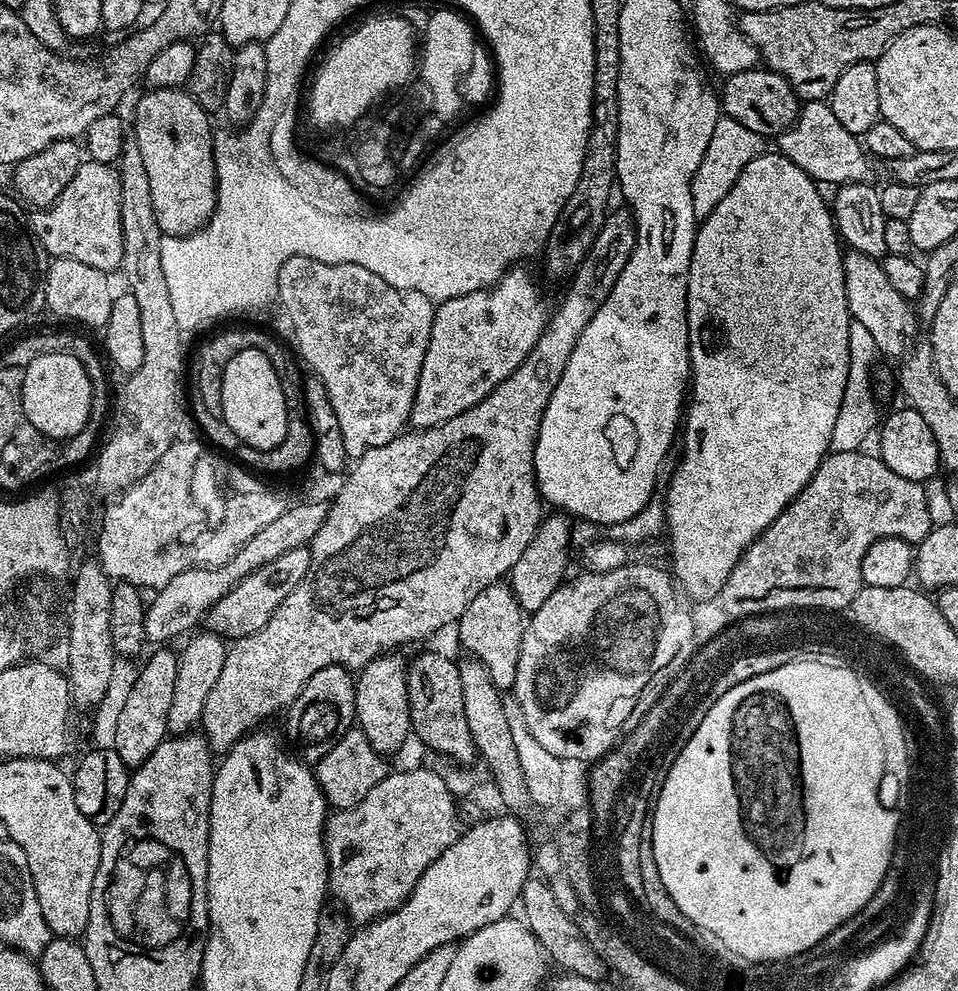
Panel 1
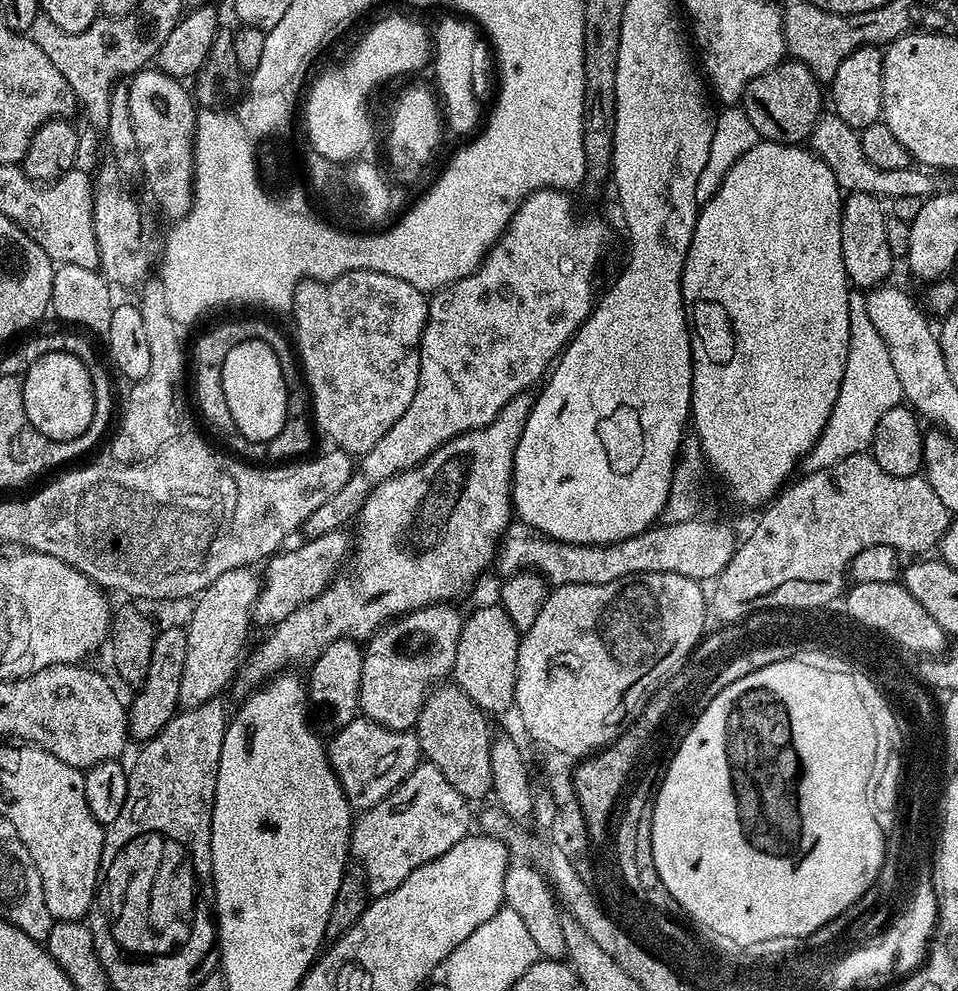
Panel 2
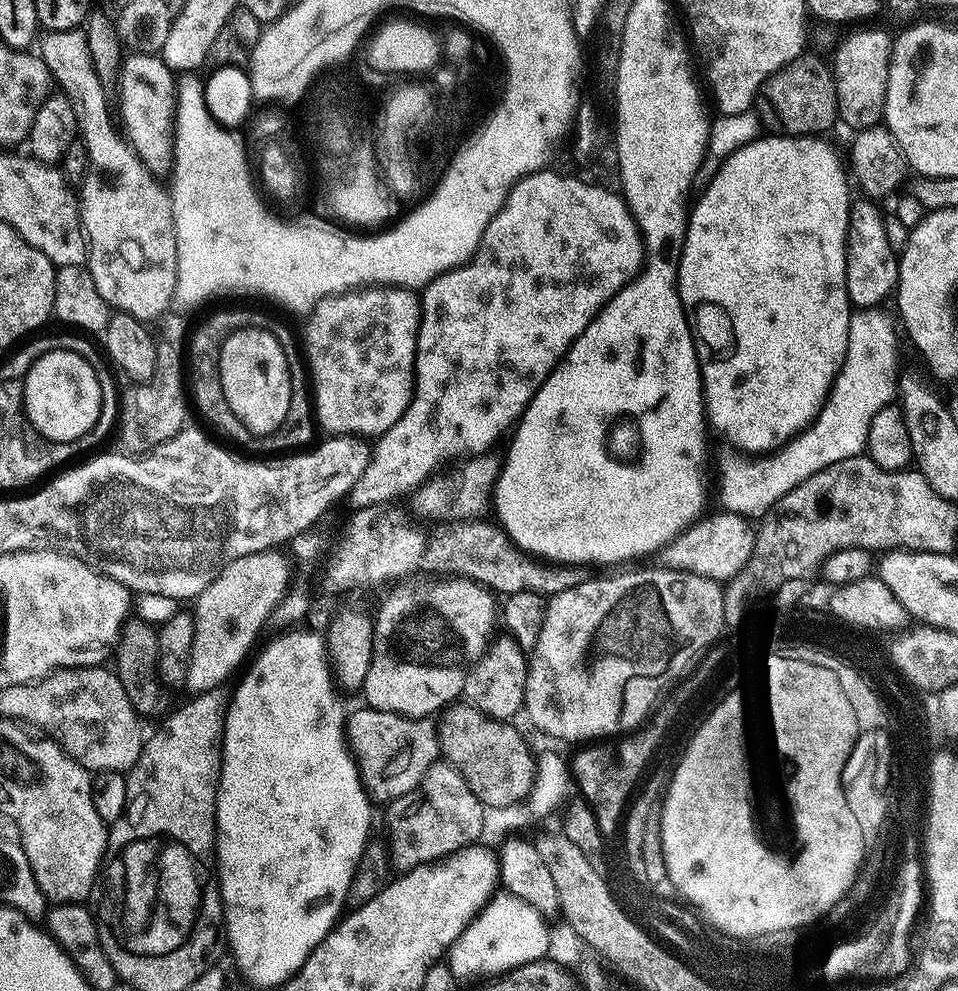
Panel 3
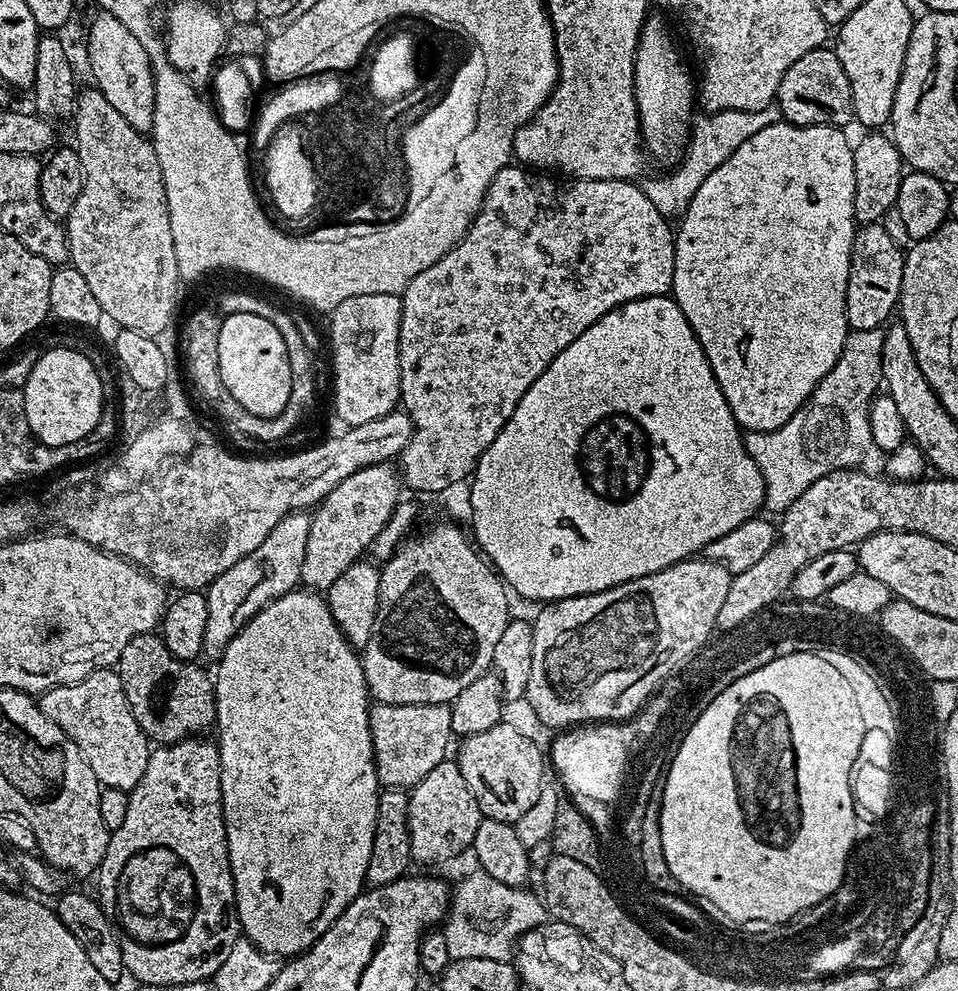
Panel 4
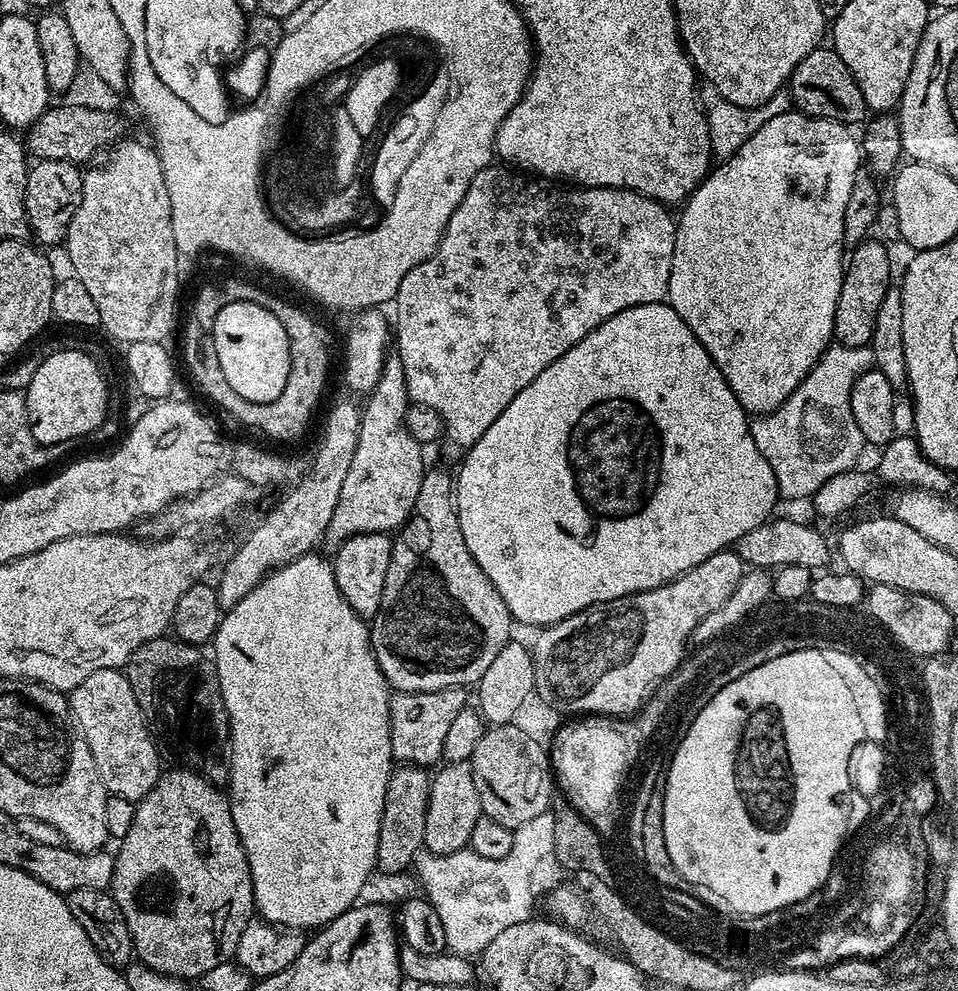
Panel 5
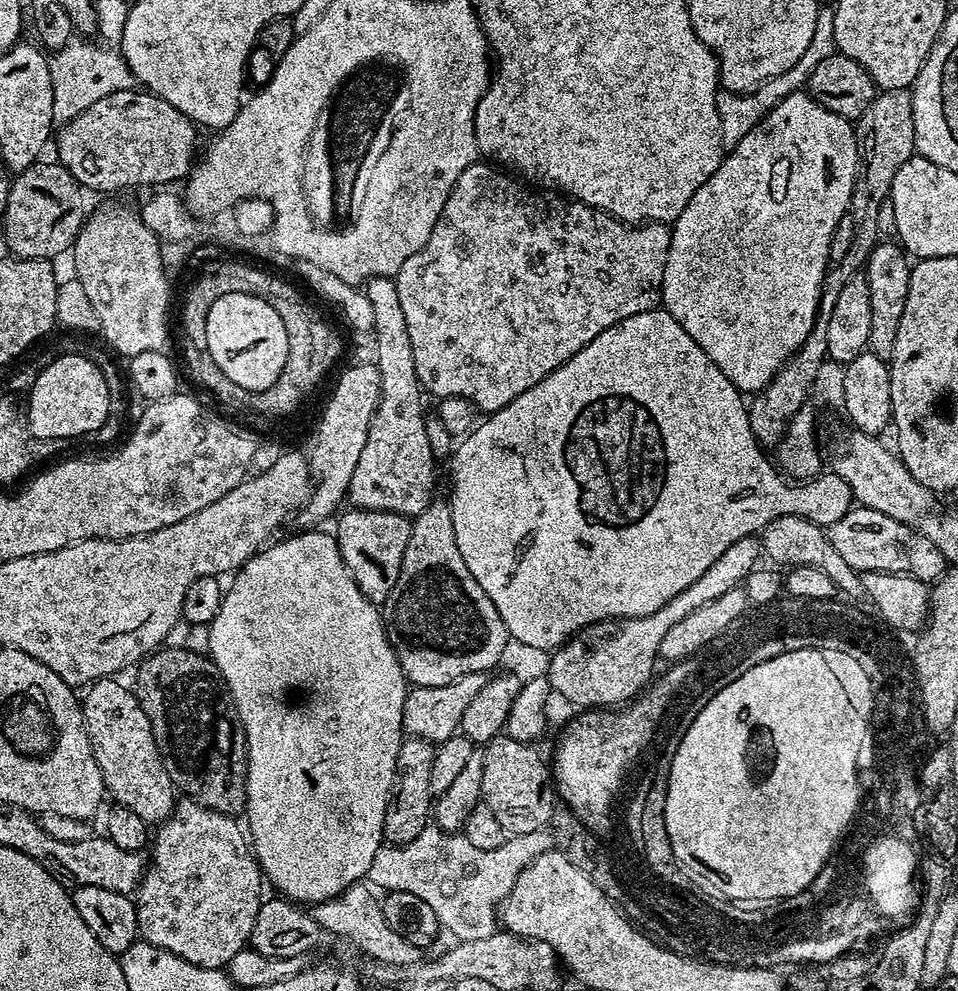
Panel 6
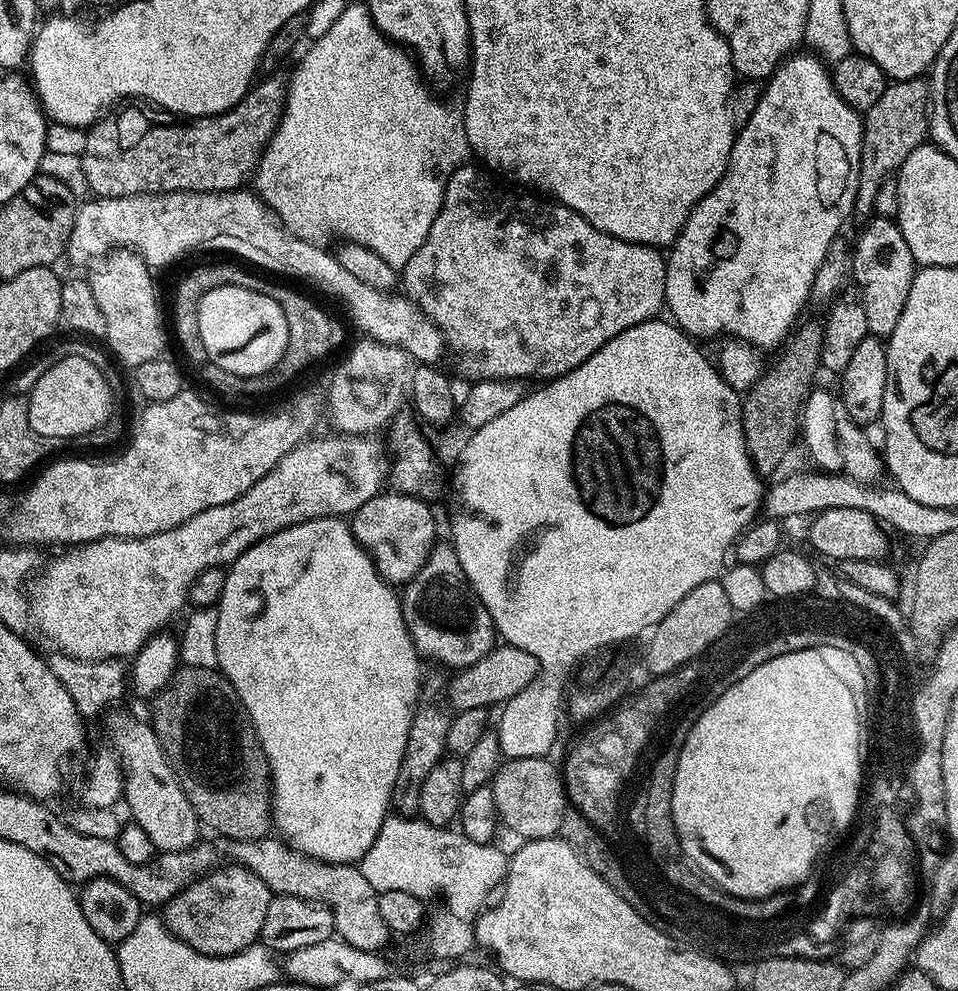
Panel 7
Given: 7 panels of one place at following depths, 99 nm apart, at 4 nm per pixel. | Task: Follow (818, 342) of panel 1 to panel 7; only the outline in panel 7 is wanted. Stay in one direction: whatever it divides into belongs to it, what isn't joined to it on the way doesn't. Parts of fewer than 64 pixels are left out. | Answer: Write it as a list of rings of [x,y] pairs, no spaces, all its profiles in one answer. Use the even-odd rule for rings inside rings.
[[[793,54],[777,66],[775,72],[768,77],[763,85],[760,100],[754,106],[748,121],[737,131],[736,141],[732,143],[732,153],[724,177],[694,206],[688,215],[688,221],[682,226],[678,238],[670,245],[666,256],[666,294],[664,302],[667,311],[672,311],[671,319],[677,328],[687,332],[693,338],[700,336],[720,336],[744,341],[745,345],[757,350],[783,345],[786,337],[793,331],[796,319],[809,303],[812,294],[814,274],[818,274],[818,266],[822,266],[822,258],[826,258],[826,250],[830,250],[830,242],[841,235],[844,219],[853,215],[856,207],[856,191],[858,190],[858,174],[860,173],[860,143],[862,142],[861,113],[851,108],[838,94],[832,85],[832,73],[826,67],[825,61],[815,54],[800,56]]]

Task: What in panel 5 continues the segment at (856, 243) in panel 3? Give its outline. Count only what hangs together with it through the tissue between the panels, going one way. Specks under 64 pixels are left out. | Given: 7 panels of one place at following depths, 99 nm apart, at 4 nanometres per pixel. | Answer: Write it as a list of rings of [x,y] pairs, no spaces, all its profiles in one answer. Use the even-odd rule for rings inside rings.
[[[869,238],[851,249],[844,269],[842,294],[838,294],[838,310],[834,314],[832,335],[837,345],[846,347],[866,347],[872,343],[874,320],[878,318],[878,308],[882,298],[886,298],[893,283],[892,260],[888,252],[875,238]]]

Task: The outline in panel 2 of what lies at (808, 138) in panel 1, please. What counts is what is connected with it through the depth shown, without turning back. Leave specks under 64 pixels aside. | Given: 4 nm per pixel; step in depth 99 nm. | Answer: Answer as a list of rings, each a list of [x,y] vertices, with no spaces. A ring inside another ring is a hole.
[[[833,112],[821,115],[808,142],[816,155],[821,156],[823,161],[832,168],[836,183],[845,193],[870,193],[880,198],[886,196],[885,199],[888,200],[898,197],[918,197],[922,200],[936,195],[941,189],[942,184],[935,177],[937,175],[925,169],[913,166],[902,170],[884,171],[880,167],[874,166],[862,151],[857,129],[847,126],[846,122],[843,122],[842,118],[838,118]]]

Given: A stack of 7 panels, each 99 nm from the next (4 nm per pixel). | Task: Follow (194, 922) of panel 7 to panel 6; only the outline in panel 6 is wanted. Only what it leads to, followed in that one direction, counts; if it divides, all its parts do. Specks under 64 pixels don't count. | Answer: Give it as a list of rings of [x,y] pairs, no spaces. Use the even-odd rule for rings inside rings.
[[[184,798],[173,808],[172,815],[155,829],[150,840],[150,863],[147,872],[134,891],[136,927],[139,935],[146,942],[150,942],[162,950],[168,950],[170,954],[178,954],[178,958],[186,958],[186,962],[194,962],[194,966],[223,969],[227,969],[230,958],[234,958],[234,954],[238,954],[238,950],[249,947],[254,930],[254,918],[258,918],[258,910],[262,903],[262,897],[265,895],[263,892],[264,888],[266,889],[266,881],[245,829],[241,825],[239,828],[236,822],[238,822],[236,816],[215,812],[202,806],[196,800]],[[190,874],[194,880],[200,876],[202,884],[206,882],[210,886],[210,890],[216,888],[218,892],[214,892],[214,894],[226,894],[226,902],[224,902],[226,910],[220,912],[220,918],[224,916],[224,920],[210,916],[208,920],[200,920],[198,928],[196,928],[196,924],[192,924],[192,920],[190,920],[190,924],[188,924],[188,920],[184,922],[182,910],[178,910],[178,906],[182,904],[186,878],[190,878]]]

